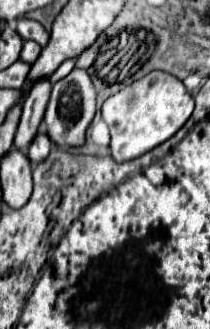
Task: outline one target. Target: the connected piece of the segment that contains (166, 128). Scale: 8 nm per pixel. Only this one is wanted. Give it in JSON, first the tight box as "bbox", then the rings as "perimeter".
{"bbox":[102,71,194,161],"perimeter":[[[150,71],[142,79],[120,89],[102,103],[102,119],[110,127],[110,153],[114,161],[132,161],[134,157],[140,157],[152,147],[164,143],[188,121],[192,111],[194,99],[190,91],[178,77],[166,71]]]}

